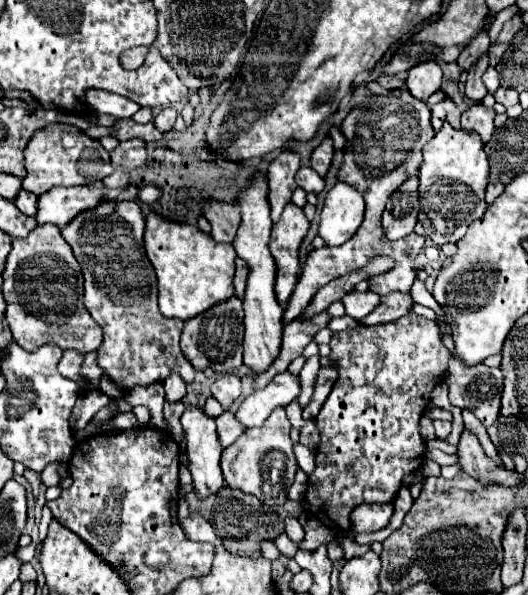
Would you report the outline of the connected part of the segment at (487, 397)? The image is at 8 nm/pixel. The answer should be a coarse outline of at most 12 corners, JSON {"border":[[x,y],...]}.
{"border":[[460,364],[446,372],[450,404],[486,428],[500,414],[500,368]]}

